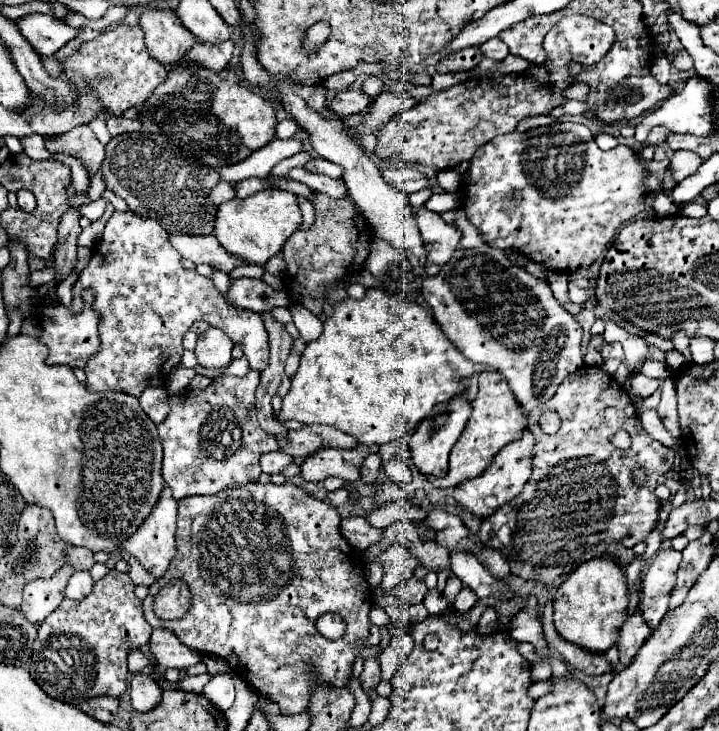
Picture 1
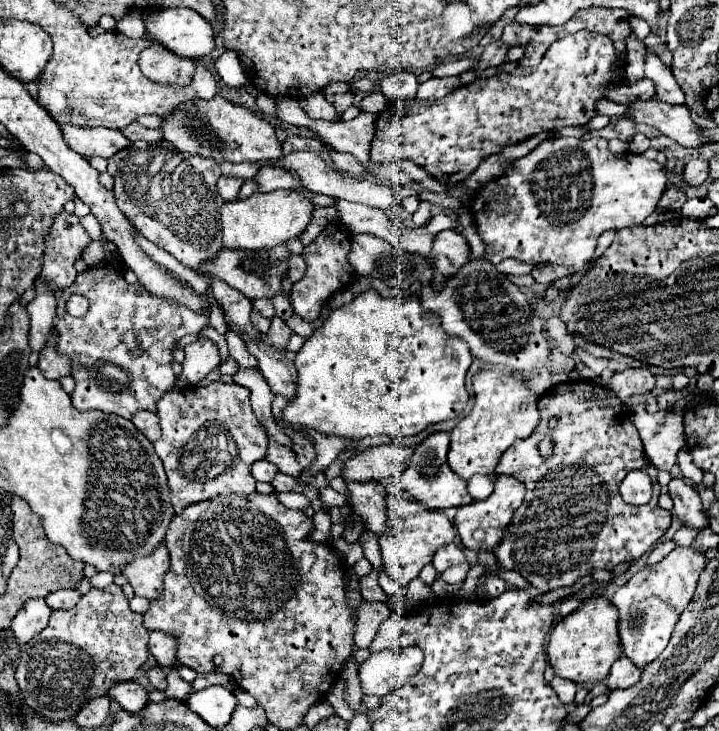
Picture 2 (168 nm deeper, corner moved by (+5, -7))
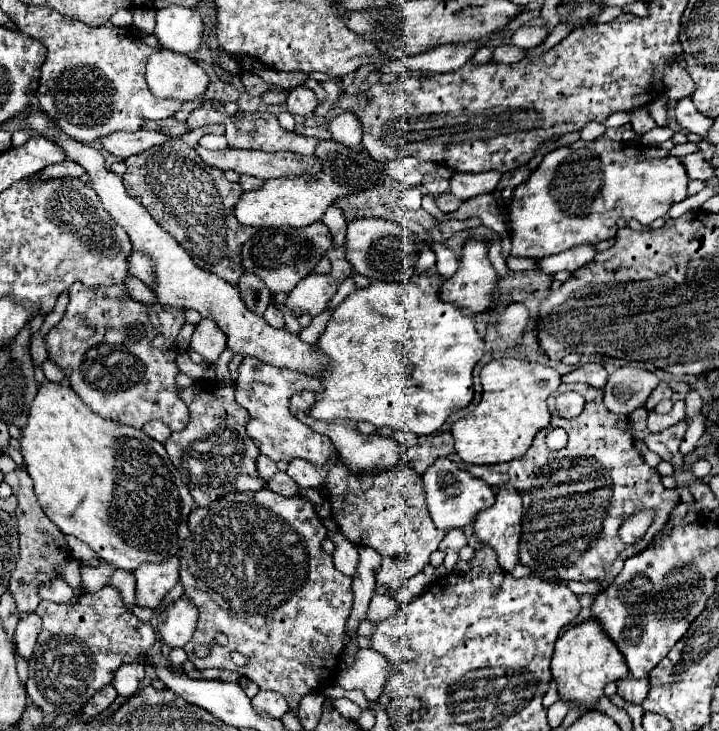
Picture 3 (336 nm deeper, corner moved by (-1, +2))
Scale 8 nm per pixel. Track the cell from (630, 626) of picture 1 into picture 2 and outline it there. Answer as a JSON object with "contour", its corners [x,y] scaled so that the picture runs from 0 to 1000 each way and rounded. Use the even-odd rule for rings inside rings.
{"contour":[[[864,899],[861,904],[853,907],[847,926],[841,929],[841,940],[847,945],[872,943],[872,940],[880,940],[883,934],[889,934],[889,926],[892,926],[892,918],[872,899]]]}

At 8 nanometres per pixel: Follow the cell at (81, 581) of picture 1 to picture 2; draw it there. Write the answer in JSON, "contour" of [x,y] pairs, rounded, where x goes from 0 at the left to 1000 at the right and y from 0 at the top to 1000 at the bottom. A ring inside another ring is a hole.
{"contour":[[[82,806],[82,808],[74,808],[63,817],[63,825],[71,830],[71,833],[102,833],[102,828],[113,819],[110,808],[107,806]]]}

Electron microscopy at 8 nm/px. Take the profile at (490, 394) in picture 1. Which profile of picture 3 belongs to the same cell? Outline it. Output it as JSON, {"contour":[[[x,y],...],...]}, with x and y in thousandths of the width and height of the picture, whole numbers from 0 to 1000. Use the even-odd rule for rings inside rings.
{"contour":[[[691,490],[669,506],[672,544],[658,564],[627,583],[633,618],[650,635],[691,635],[727,624],[747,588],[766,575],[761,542],[780,525],[780,514],[766,501],[719,490]]]}

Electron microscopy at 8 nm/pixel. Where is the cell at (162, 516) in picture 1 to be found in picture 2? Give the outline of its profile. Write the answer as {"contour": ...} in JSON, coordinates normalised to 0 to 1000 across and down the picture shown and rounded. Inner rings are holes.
{"contour":[[[221,746],[207,762],[193,762],[191,767],[174,773],[171,787],[188,806],[188,814],[196,814],[207,822],[221,819],[227,811],[227,789],[235,781],[235,756],[229,746]]]}

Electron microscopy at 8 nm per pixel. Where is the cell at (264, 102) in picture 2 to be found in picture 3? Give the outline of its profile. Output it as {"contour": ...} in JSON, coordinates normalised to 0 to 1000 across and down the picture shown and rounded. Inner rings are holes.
{"contour":[[[410,118],[399,134],[399,153],[402,156],[416,156],[416,159],[433,159],[438,156],[444,140],[435,123],[424,118]]]}

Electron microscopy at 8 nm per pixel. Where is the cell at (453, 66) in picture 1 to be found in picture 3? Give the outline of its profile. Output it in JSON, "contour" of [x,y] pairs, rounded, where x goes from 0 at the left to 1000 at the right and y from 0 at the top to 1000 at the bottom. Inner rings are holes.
{"contour":[[[741,25],[741,30],[736,30],[736,36],[725,36],[711,47],[711,63],[733,68],[733,66],[750,63],[758,52],[761,52],[761,47],[752,38],[752,27]]]}

